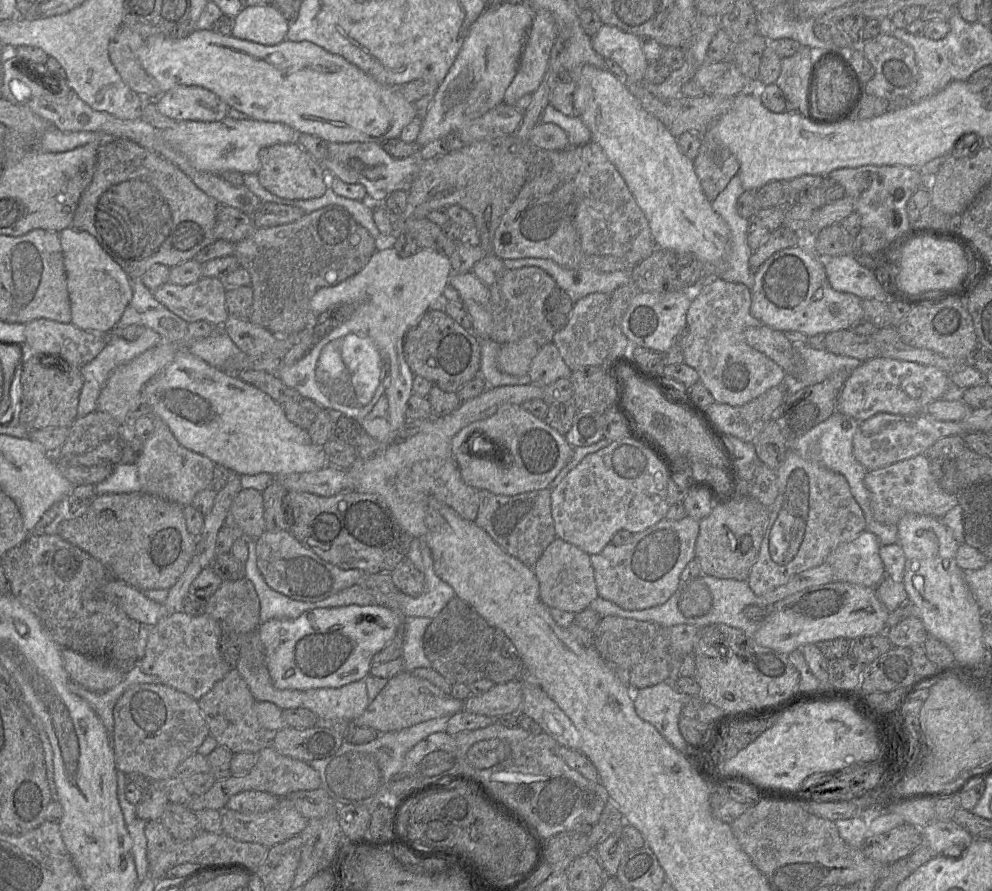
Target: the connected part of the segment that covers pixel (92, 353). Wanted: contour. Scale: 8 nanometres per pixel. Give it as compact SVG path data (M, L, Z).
M37 319L25 324L25 342L22 346L28 357L31 355L47 356L49 359L40 359L41 364L46 364L46 361L68 362L70 365L82 367L86 363L93 360L107 345L110 339L117 335L126 340L137 339L145 330L142 325L131 324L125 328L114 327L111 331L94 331L83 330L70 323L60 323L48 319Z

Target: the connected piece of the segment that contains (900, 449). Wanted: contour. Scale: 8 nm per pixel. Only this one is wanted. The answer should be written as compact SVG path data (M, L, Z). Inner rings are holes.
M878 413L863 422L853 437L853 454L867 471L880 469L895 462L923 454L937 440L966 433L962 421L940 421L926 414L904 416Z

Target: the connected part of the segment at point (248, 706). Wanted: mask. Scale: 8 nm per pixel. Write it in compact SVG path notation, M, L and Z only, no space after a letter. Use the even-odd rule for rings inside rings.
M236 668L229 672L200 699L198 706L209 728L209 734L219 746L229 749L233 754L239 752L258 753L268 744L268 733L259 723L254 711L254 699L246 681Z

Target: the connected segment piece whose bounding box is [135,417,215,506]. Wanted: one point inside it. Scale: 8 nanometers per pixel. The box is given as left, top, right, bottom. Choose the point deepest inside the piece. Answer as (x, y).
(166, 469)

